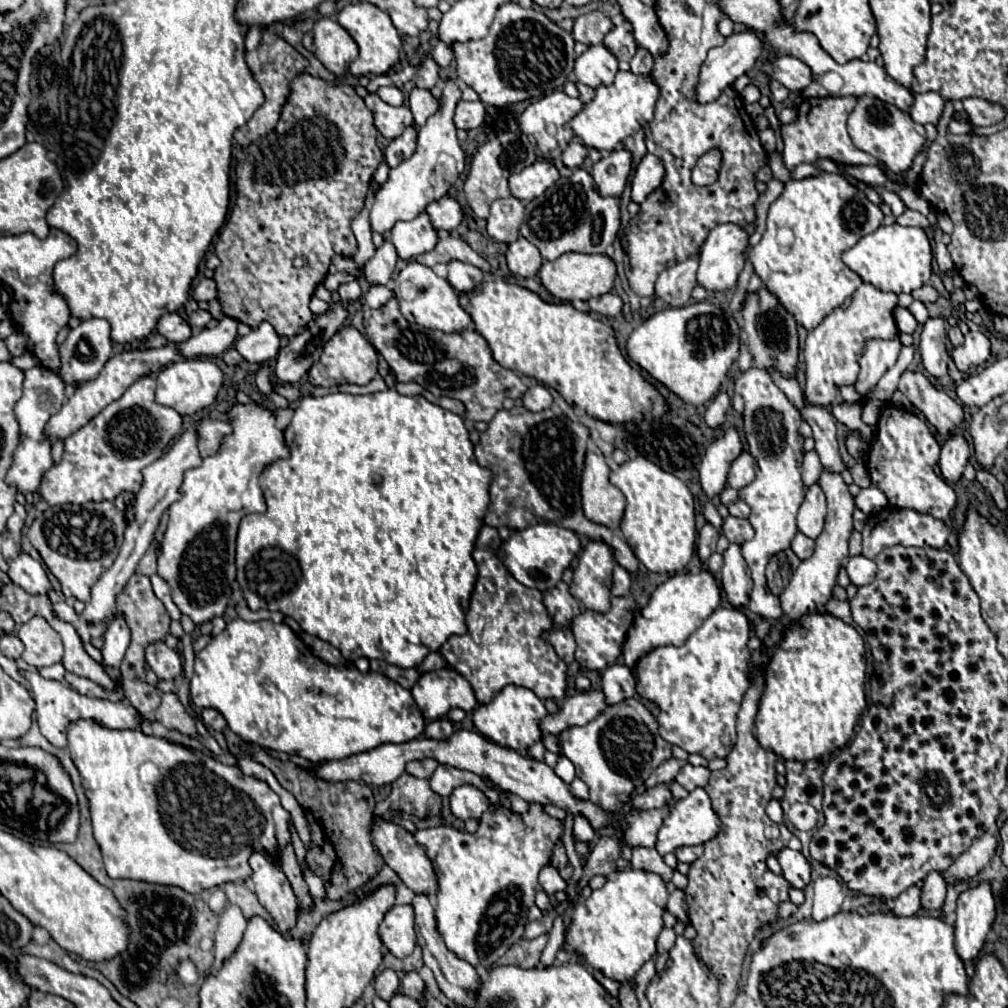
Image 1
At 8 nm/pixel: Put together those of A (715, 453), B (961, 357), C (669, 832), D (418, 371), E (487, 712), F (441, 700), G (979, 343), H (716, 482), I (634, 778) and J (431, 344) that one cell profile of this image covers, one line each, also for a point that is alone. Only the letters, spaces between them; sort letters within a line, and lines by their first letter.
A H
B G
C
D J
E
F
I

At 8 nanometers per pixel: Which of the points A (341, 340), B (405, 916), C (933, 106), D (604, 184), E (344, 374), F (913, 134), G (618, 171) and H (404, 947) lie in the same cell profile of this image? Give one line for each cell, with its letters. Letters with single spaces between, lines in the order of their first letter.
A E
B H
C
D G
F

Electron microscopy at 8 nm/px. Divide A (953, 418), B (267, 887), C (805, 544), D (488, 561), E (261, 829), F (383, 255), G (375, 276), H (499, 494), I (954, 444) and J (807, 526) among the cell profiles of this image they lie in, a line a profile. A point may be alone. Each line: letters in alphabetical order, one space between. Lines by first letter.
A
B
C
D
E
F G
H
I
J

